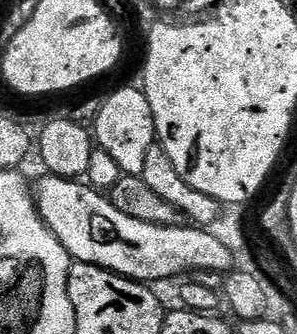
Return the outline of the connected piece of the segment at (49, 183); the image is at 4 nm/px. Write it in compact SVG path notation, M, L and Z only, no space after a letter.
M43 175L43 180L33 189L34 205L42 221L56 234L56 238L70 255L71 261L79 264L95 264L115 272L117 276L127 276L130 280L139 282L154 282L150 280L170 280L173 276L185 277L187 274L200 272L229 273L235 267L236 259L232 251L214 238L207 229L197 226L169 228L166 225L150 224L129 217L110 200L109 195L99 189L91 188L89 183L78 180L65 180L59 176Z

